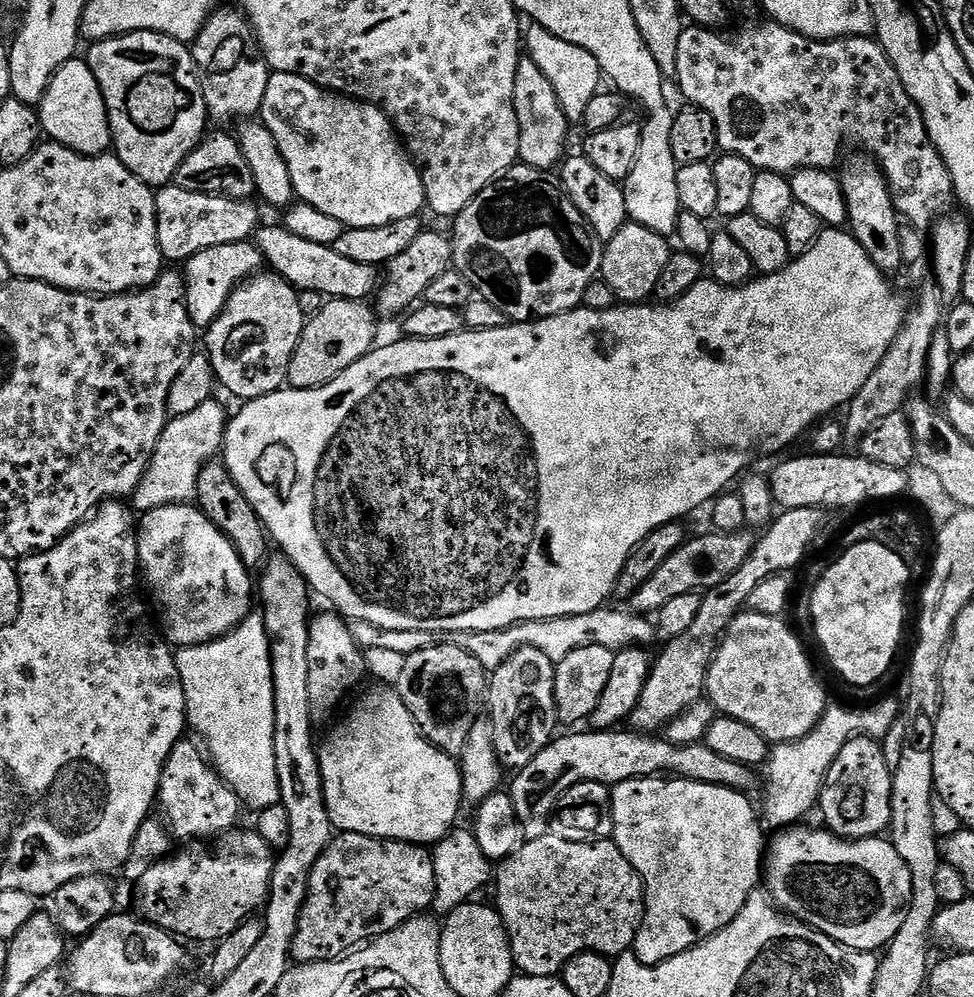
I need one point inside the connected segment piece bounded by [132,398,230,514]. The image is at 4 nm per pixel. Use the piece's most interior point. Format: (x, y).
(188, 442)

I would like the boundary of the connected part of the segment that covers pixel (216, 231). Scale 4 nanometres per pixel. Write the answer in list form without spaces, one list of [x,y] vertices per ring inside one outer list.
[[[164,186],[156,192],[158,246],[165,261],[186,262],[202,250],[214,246],[230,246],[234,242],[251,241],[261,227],[260,212],[252,200],[231,200],[225,196],[207,196],[201,192]]]

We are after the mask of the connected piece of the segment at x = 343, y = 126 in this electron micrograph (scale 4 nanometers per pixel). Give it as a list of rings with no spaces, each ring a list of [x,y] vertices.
[[[272,72],[260,112],[262,123],[270,130],[274,142],[278,142],[282,158],[286,158],[292,191],[303,203],[322,210],[322,214],[334,218],[345,228],[377,228],[402,218],[420,216],[425,211],[424,183],[416,162],[402,147],[392,121],[381,108],[328,92],[294,74]]]

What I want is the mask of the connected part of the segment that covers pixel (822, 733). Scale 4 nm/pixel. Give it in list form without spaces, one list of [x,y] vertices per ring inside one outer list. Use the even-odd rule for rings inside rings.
[[[888,704],[877,708],[864,708],[861,712],[851,712],[848,708],[825,707],[824,716],[816,723],[816,728],[797,740],[787,740],[771,749],[766,771],[770,780],[768,797],[762,804],[762,820],[769,829],[787,830],[799,825],[808,811],[815,809],[820,802],[820,792],[828,779],[828,771],[834,762],[840,745],[854,736],[882,738],[890,726],[898,719]]]

